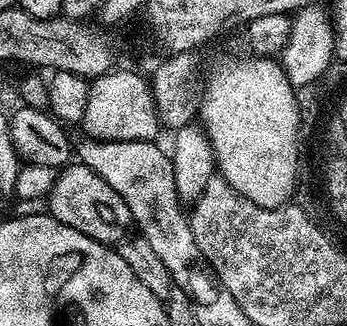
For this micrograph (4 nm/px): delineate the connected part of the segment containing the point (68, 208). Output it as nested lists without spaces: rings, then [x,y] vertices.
[[[70,162],[58,171],[47,197],[48,204],[48,215],[54,216],[61,224],[71,226],[71,230],[79,230],[95,238],[100,244],[120,245],[134,227],[127,202],[123,202],[123,198],[119,198],[119,194],[115,194],[115,190],[111,190],[103,178],[99,178],[99,174],[80,162]]]

